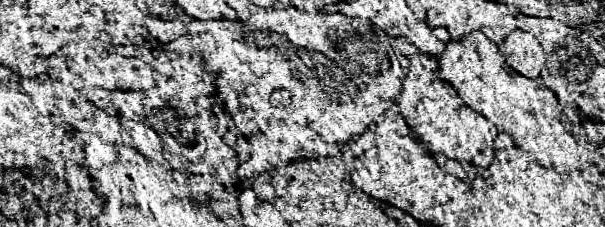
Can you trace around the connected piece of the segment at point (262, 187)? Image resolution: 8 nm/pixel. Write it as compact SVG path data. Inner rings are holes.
M257 175L255 179L253 179L253 191L255 191L255 195L259 197L259 199L263 199L263 201L275 201L275 197L273 197L273 187L271 187L271 183L269 183L267 177L265 175Z

